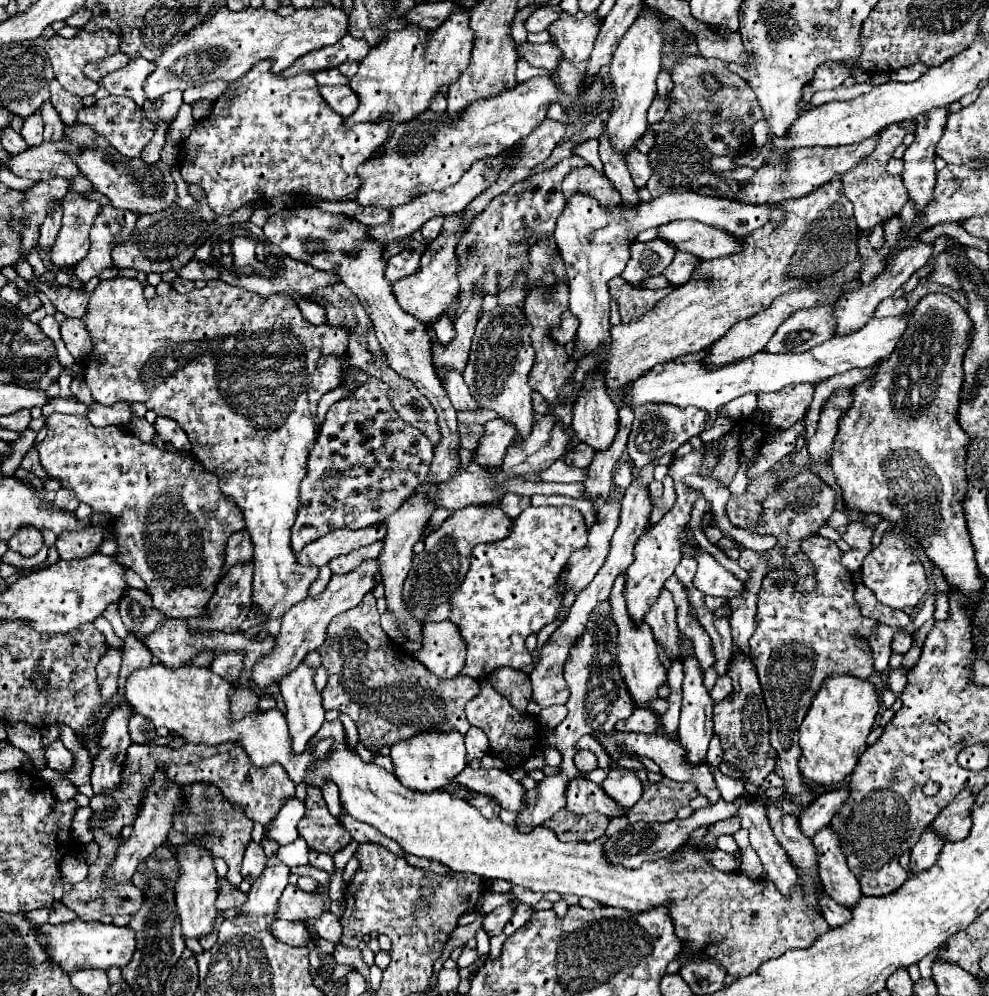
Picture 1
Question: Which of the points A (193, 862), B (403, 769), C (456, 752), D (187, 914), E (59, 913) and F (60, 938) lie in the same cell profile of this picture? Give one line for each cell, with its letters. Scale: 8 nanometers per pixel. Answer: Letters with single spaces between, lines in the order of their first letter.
A D
B C
E
F

